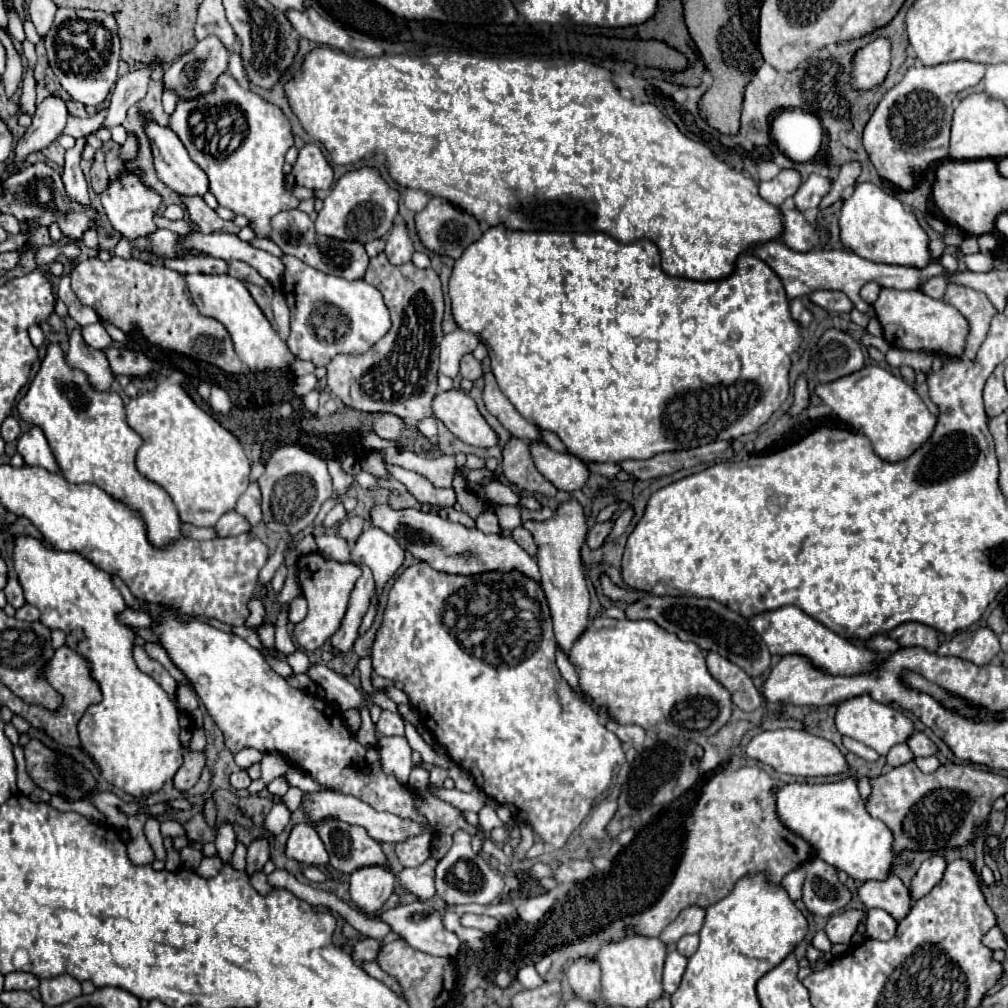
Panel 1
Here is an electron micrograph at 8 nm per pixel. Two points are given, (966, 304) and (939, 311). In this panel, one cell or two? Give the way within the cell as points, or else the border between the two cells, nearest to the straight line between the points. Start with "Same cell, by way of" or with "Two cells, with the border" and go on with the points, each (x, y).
Two cells, with the border (935, 354), (941, 353), (952, 357), (960, 356), (964, 352), (969, 333), (967, 319), (954, 306), (942, 300)

